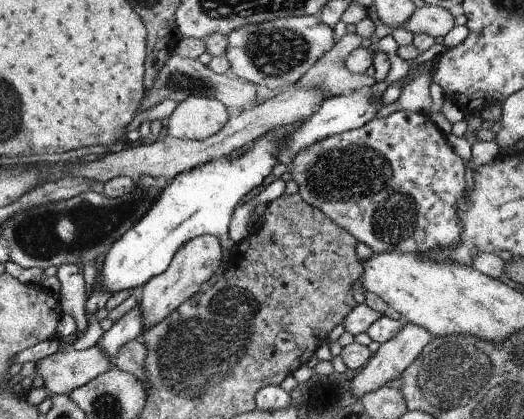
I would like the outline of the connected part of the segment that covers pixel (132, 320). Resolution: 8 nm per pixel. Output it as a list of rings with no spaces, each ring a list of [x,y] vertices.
[[[137,301],[134,308],[130,308],[126,314],[122,315],[108,330],[101,334],[96,346],[114,362],[120,346],[124,346],[132,339],[137,339],[142,330],[142,314],[140,314],[140,306]]]

